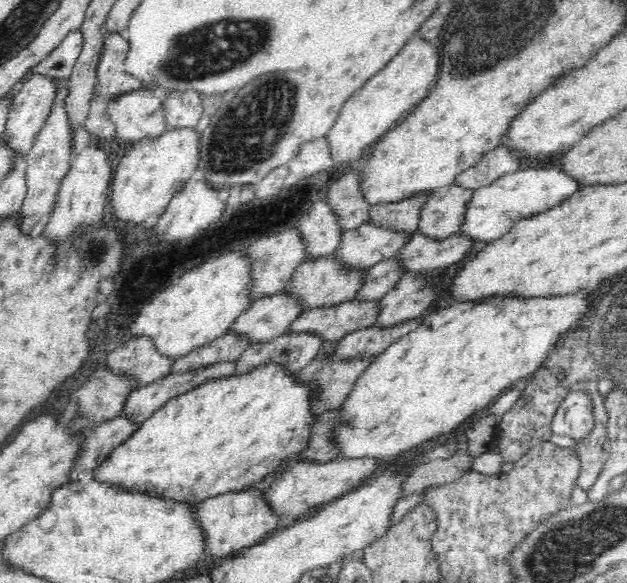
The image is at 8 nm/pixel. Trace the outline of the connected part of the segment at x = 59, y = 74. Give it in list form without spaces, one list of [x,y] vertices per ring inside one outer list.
[[[80,30],[70,31],[68,35],[61,41],[60,45],[53,49],[40,63],[36,63],[34,67],[30,67],[32,76],[44,76],[47,78],[66,78],[70,73],[72,63],[78,57],[78,51],[82,47],[82,35]]]

